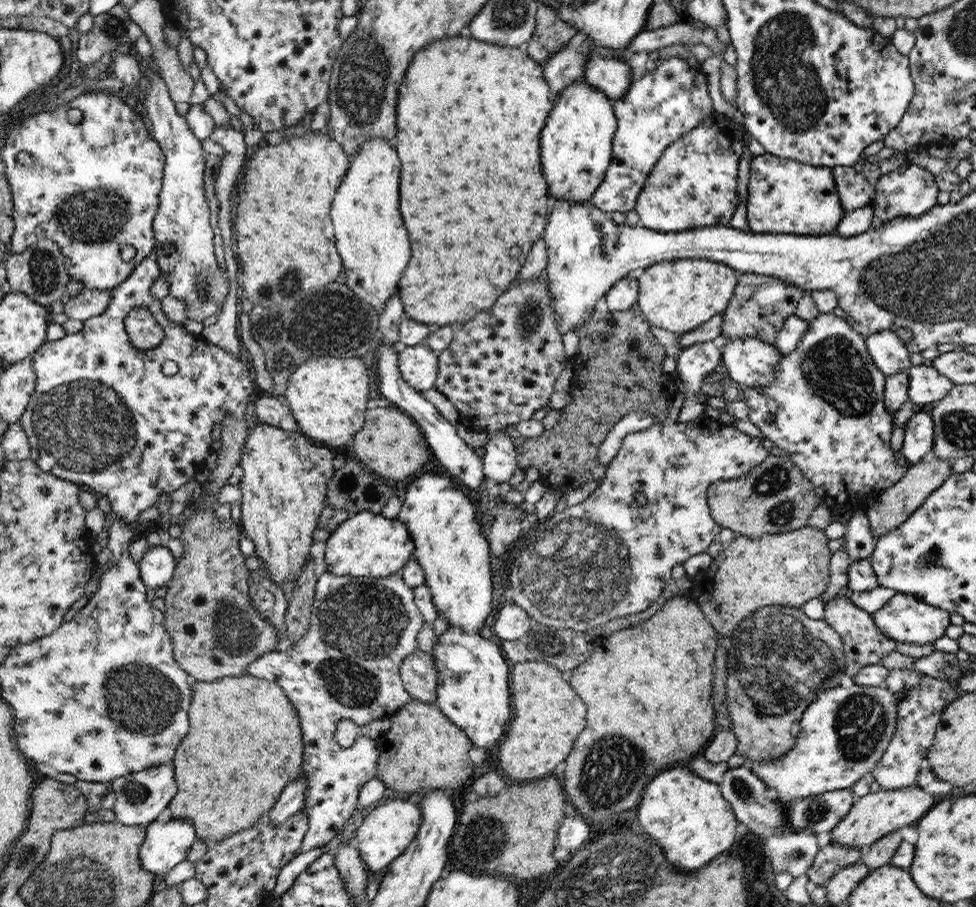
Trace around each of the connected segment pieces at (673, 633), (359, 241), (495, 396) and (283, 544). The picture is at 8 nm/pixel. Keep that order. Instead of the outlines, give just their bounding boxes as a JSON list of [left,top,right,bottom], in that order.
[[562,597,718,822],[330,138,410,311],[435,274,568,433],[238,421,334,591]]

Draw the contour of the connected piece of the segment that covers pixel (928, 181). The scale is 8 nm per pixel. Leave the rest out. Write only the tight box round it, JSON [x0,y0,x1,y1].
[870,162,934,222]

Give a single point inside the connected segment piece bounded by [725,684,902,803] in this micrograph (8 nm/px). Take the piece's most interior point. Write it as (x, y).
(845, 732)

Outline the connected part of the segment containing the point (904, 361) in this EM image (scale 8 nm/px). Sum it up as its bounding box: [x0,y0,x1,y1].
[865,330,911,376]

